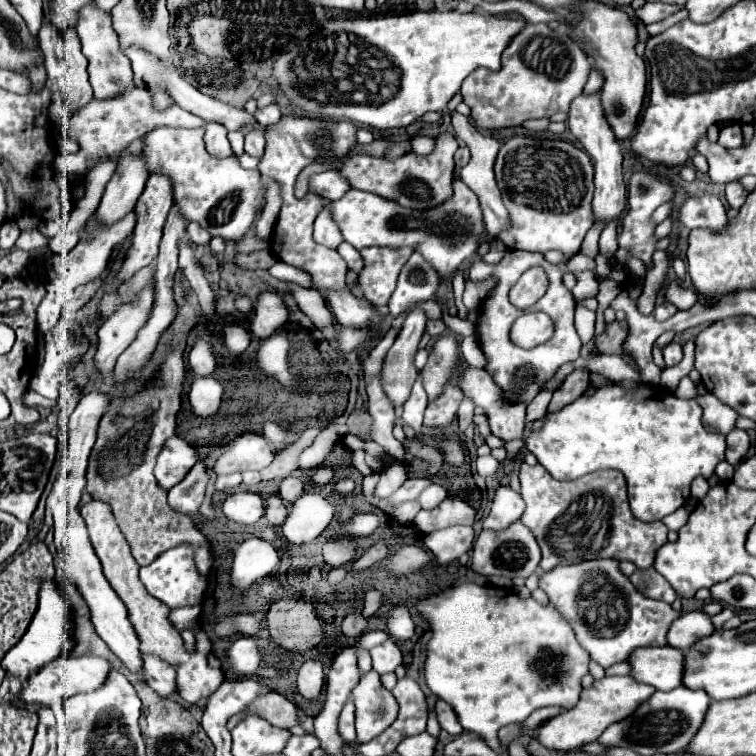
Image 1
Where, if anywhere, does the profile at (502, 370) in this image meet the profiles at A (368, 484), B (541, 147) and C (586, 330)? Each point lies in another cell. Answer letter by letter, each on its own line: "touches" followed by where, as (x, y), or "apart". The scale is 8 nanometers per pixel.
A: apart
B: touches (527, 250)
C: touches (575, 327)

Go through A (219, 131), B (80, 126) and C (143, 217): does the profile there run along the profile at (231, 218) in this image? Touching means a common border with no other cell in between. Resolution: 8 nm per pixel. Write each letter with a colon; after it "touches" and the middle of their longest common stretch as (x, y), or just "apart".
A: touches (207, 148)
B: touches (171, 125)
C: touches (170, 182)

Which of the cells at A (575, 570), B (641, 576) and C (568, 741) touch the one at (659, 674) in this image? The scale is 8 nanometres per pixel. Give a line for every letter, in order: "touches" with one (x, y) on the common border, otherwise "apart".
A: touches (645, 646)
B: apart
C: touches (643, 683)

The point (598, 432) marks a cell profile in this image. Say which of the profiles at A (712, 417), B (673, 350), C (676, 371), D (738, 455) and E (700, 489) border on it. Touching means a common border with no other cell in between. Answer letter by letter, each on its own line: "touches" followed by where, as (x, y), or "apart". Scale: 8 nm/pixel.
A: touches (703, 424)
B: apart
C: touches (665, 388)
D: touches (725, 448)
E: touches (692, 481)

